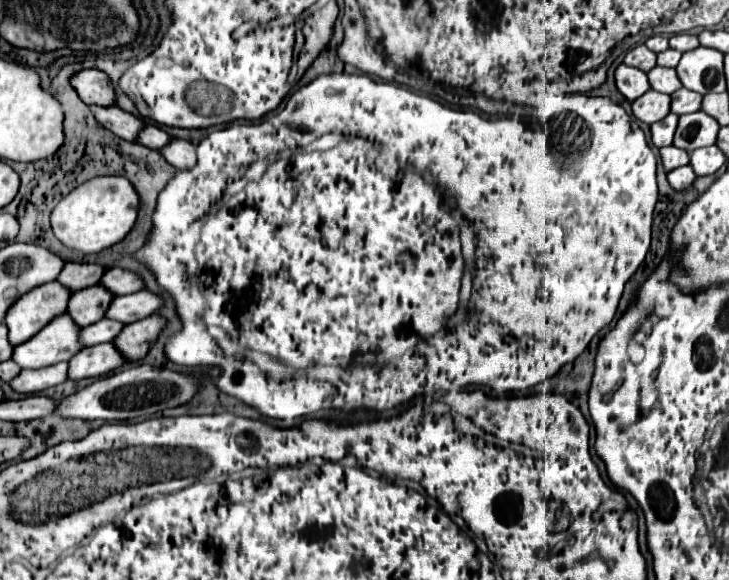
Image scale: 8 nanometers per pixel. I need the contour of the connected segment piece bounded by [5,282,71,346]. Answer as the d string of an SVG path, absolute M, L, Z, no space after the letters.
M47 282L23 294L5 314L9 344L19 346L21 342L27 342L49 322L49 318L65 312L69 296L71 292L65 286L59 286L59 282Z

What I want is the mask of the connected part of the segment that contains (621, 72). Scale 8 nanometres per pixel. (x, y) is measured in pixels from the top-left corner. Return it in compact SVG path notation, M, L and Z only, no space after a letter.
M625 64L617 66L617 70L615 70L615 82L617 82L619 92L627 100L631 100L631 102L649 90L647 74L643 70L639 70L639 68L625 66Z

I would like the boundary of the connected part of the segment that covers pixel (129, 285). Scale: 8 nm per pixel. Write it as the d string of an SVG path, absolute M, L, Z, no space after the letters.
M109 268L99 282L103 288L107 288L111 294L131 294L137 290L143 290L143 282L133 274L123 268Z

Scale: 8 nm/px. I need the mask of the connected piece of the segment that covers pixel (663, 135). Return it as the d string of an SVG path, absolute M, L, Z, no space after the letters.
M669 112L663 120L651 124L651 140L657 148L661 146L669 146L673 142L673 134L675 134L675 128L677 128L677 120L679 116Z

